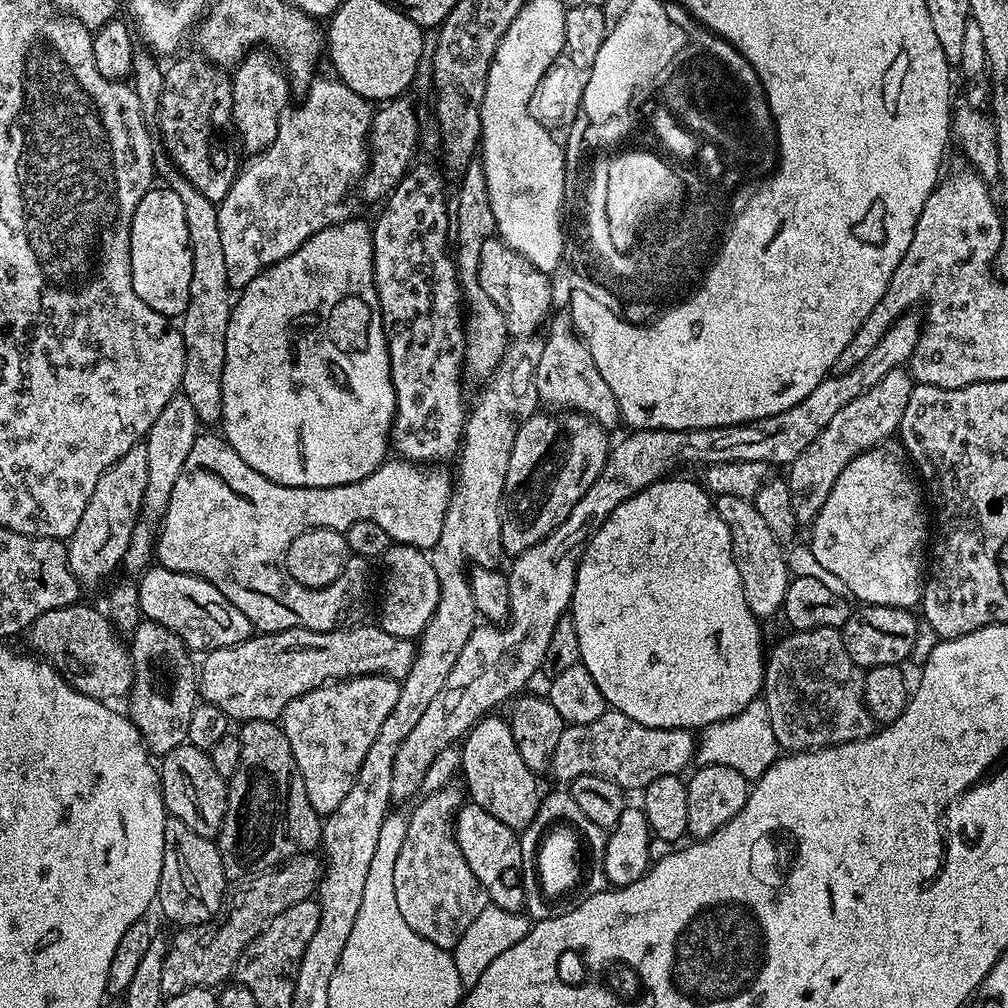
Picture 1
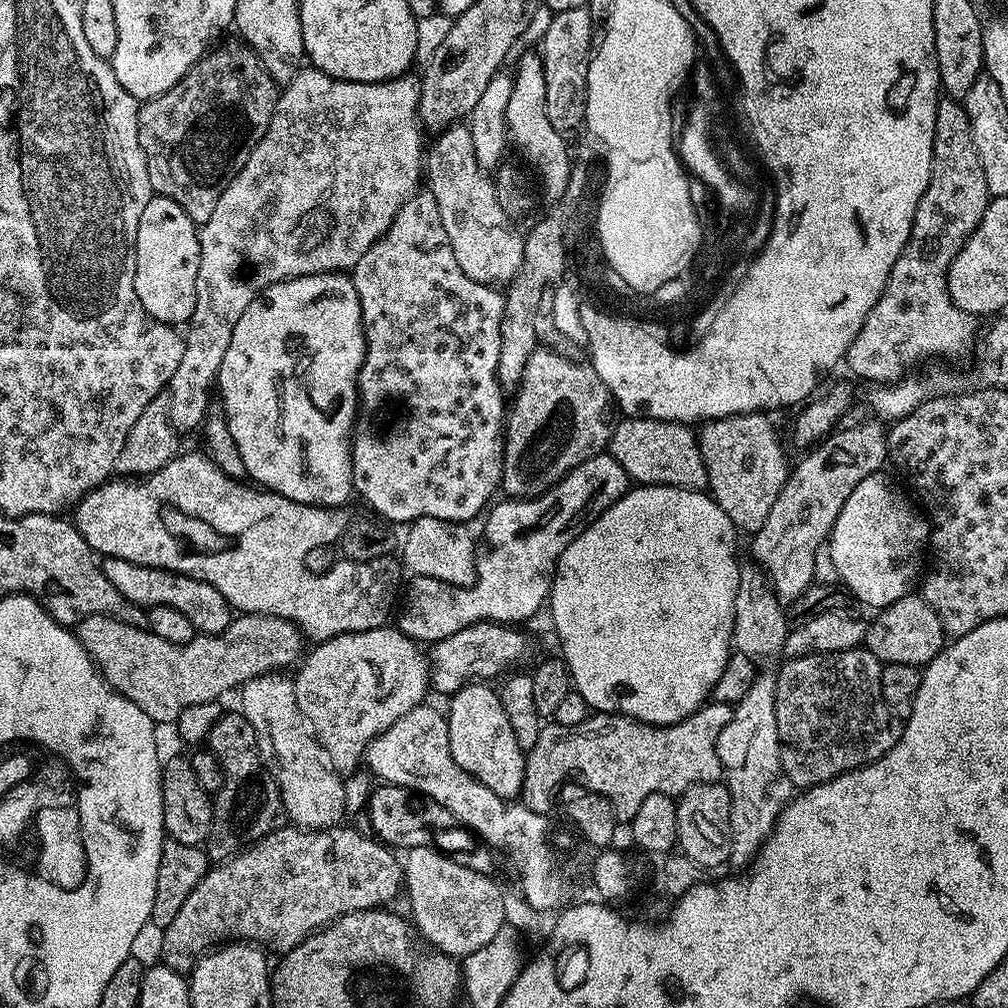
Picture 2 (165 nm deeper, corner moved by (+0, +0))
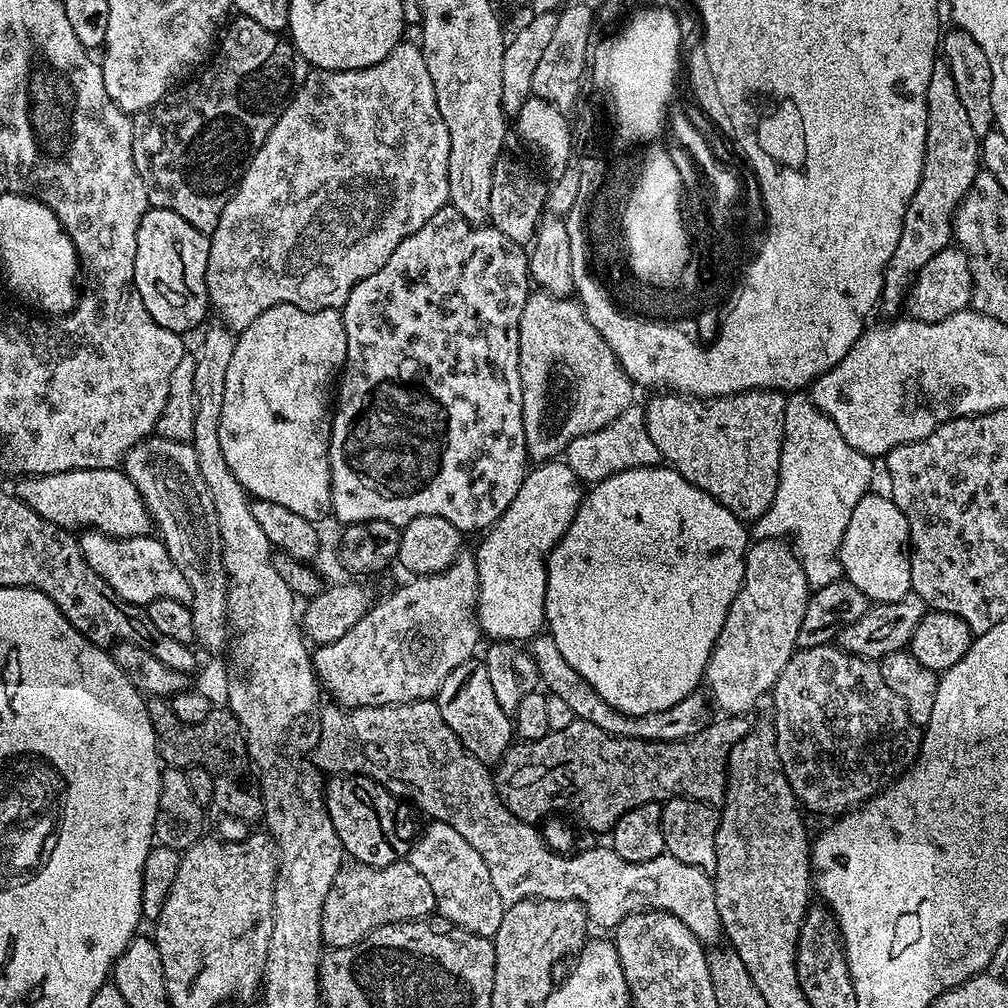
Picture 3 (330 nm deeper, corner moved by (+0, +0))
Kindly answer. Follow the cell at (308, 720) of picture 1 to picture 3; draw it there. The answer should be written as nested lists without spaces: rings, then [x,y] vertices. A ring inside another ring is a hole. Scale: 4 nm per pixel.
[[[461,554],[446,571],[436,572],[433,576],[418,576],[409,581],[409,584],[394,589],[385,600],[377,599],[367,614],[352,629],[346,630],[346,634],[342,634],[342,638],[338,638],[338,642],[321,644],[315,649],[312,666],[316,670],[317,681],[322,685],[325,693],[328,691],[330,695],[337,696],[340,699],[337,701],[349,710],[382,706],[383,704],[413,704],[415,700],[432,700],[442,690],[442,682],[446,682],[446,678],[450,678],[450,674],[454,674],[454,670],[458,670],[458,666],[462,666],[462,662],[471,660],[477,655],[476,647],[479,646],[480,640],[482,641],[482,633],[480,621],[476,619],[476,599],[480,593],[480,583],[475,559],[471,555]]]

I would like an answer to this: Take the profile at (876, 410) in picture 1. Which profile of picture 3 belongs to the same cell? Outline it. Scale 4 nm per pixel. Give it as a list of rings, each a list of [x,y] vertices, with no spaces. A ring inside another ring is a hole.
[[[780,538],[757,539],[749,547],[744,559],[744,585],[738,590],[730,606],[730,614],[726,614],[726,622],[722,622],[722,634],[718,634],[718,642],[714,642],[714,650],[704,671],[711,703],[715,707],[717,704],[721,713],[729,716],[748,714],[763,696],[765,699],[776,687],[778,674],[782,674],[786,662],[790,662],[792,653],[797,651],[798,630],[802,627],[802,614],[806,614],[809,595],[806,574],[791,543]]]

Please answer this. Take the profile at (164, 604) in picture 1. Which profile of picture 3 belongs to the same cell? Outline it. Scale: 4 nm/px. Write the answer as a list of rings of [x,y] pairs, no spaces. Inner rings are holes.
[[[84,530],[79,533],[78,539],[90,570],[94,570],[94,574],[98,574],[98,578],[102,578],[102,582],[106,582],[110,586],[110,590],[114,590],[114,594],[121,596],[128,604],[147,606],[158,598],[174,598],[174,602],[191,605],[190,582],[186,582],[182,570],[178,570],[174,558],[170,558],[166,546],[155,535],[118,538],[117,536],[107,536],[105,532]]]

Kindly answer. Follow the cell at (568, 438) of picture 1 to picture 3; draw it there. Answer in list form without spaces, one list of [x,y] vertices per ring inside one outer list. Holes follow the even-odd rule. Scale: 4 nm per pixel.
[[[539,290],[529,295],[520,319],[520,377],[522,378],[522,422],[526,434],[526,450],[536,462],[555,460],[574,438],[602,430],[622,410],[634,403],[632,379],[622,370],[614,350],[606,344],[606,338],[590,326],[590,318],[579,302],[563,296],[551,296]]]

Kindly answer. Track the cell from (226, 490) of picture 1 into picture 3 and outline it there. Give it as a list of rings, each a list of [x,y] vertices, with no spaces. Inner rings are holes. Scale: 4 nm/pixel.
[[[119,467],[75,468],[69,472],[45,476],[21,475],[14,495],[46,522],[69,530],[95,530],[107,536],[134,538],[153,531],[152,516],[144,506],[140,492]]]

